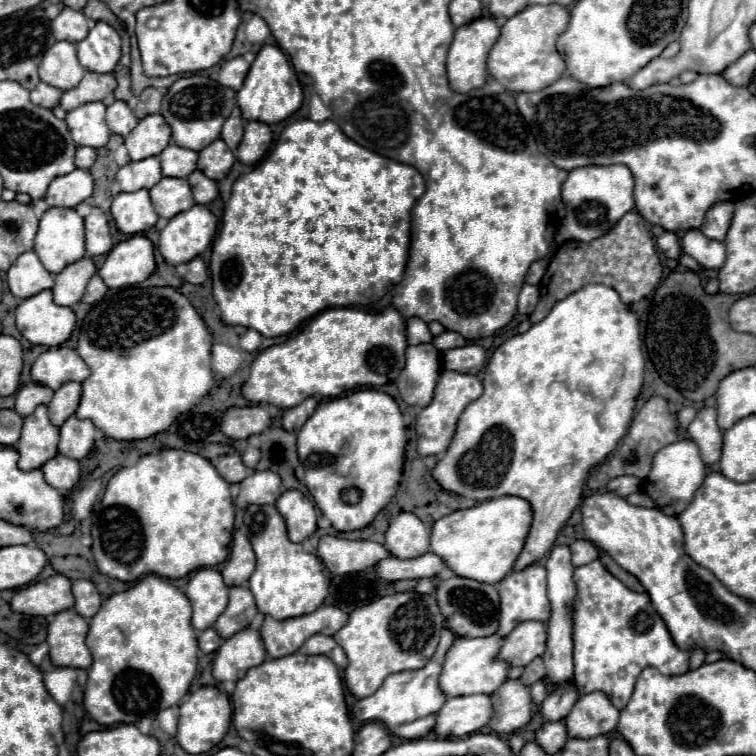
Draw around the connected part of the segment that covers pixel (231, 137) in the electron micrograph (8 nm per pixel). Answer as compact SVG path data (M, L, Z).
M233 108L231 116L225 120L223 124L223 132L221 132L221 138L225 140L225 144L235 150L243 138L243 126L245 126L245 120L241 118L241 112L239 108Z

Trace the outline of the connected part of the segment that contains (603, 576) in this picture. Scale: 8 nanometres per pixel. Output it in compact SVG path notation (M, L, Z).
M593 560L585 566L575 568L573 580L577 586L577 594L571 604L571 608L573 608L573 650L575 650L573 652L573 658L575 658L575 678L573 680L575 680L575 688L581 696L589 694L589 692L603 692L603 694L607 694L607 698L611 700L611 704L617 710L623 710L627 706L627 700L633 694L635 680L639 678L639 672L643 672L643 668L653 666L665 676L679 676L689 670L691 654L681 652L673 644L661 616L653 610L647 594L631 592L615 576L611 576L599 560Z

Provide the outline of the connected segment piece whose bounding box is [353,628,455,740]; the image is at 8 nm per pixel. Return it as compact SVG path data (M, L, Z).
M445 628L441 632L441 640L439 640L437 652L427 662L425 668L411 670L411 672L397 672L397 674L387 676L387 680L381 684L381 688L375 694L355 702L353 716L357 720L361 720L361 722L383 722L393 736L403 738L403 740L425 738L433 730L435 714L439 712L439 708L445 702L445 694L439 690L437 678L439 678L439 672L441 672L441 666L443 666L445 652L453 644L453 640L455 640L455 634Z

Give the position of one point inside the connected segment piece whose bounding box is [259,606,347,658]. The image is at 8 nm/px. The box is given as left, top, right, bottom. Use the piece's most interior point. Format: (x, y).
(281, 637)

